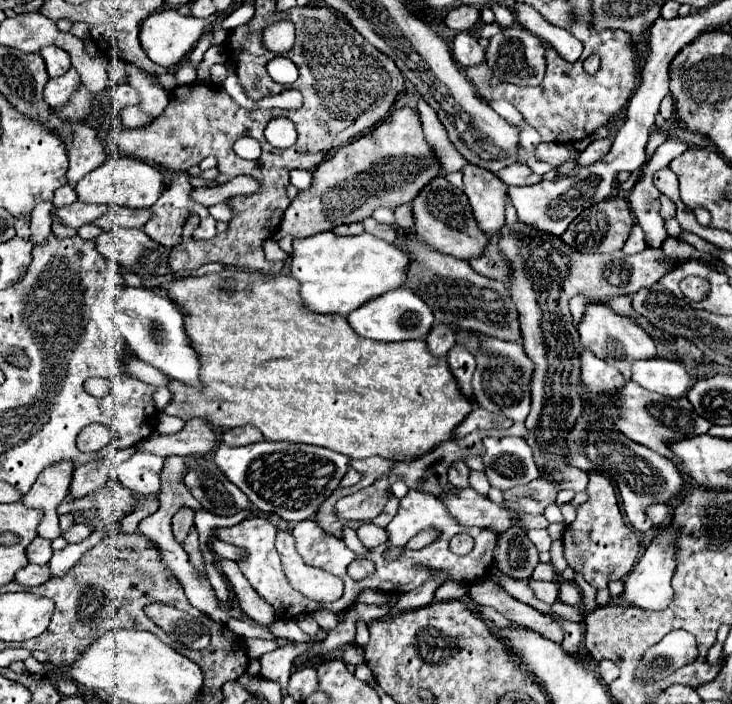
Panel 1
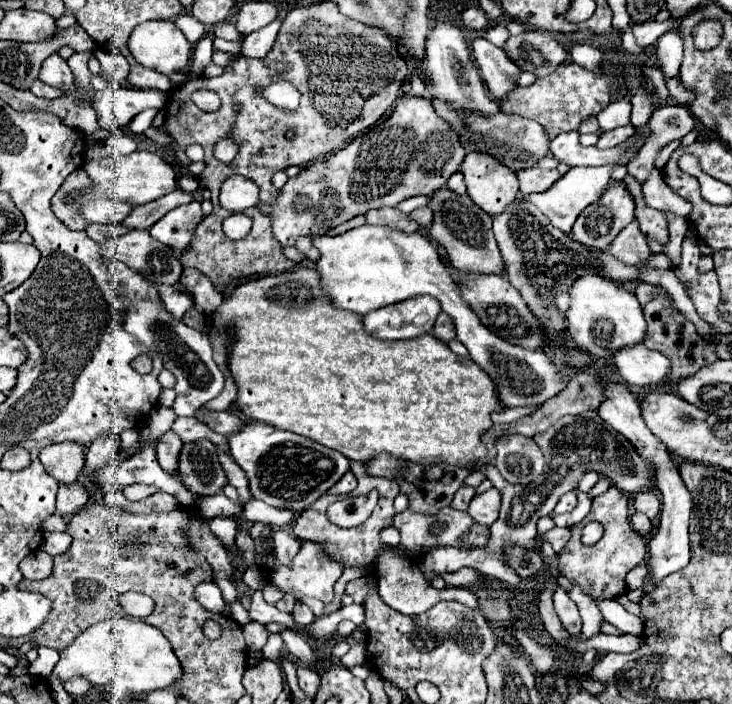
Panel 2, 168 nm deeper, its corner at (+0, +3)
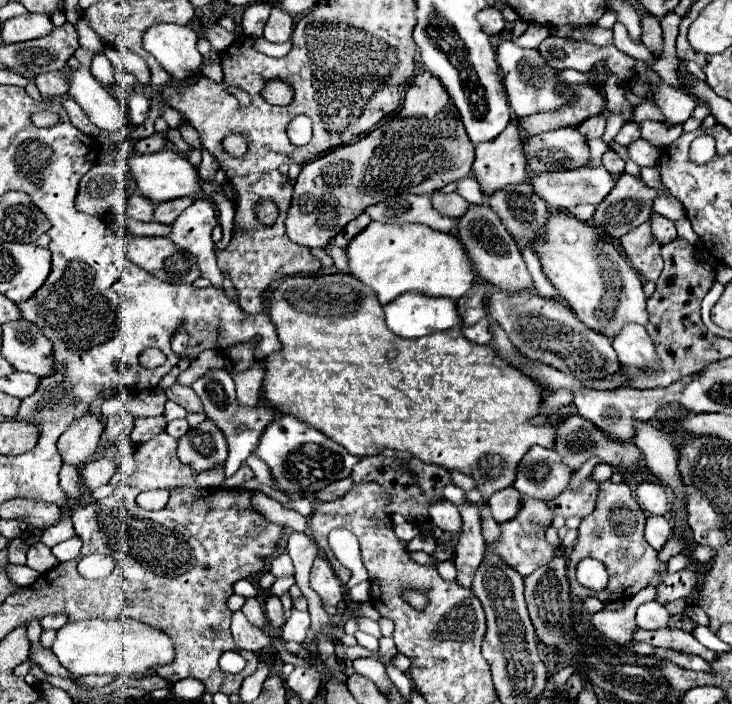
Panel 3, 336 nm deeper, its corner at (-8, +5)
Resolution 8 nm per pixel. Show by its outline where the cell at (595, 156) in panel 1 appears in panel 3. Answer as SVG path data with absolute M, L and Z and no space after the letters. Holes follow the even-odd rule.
M635 122L625 124L625 126L619 130L619 134L615 136L615 140L617 140L619 144L623 144L623 146L629 146L629 144L633 144L633 142L639 140L639 138L641 138L641 130L639 130L639 124L635 124Z

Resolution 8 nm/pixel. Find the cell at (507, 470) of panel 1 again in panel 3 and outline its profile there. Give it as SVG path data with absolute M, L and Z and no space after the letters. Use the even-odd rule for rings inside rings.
M535 446L521 460L513 486L525 496L553 500L569 486L569 480L571 470L563 464L559 454L555 450Z

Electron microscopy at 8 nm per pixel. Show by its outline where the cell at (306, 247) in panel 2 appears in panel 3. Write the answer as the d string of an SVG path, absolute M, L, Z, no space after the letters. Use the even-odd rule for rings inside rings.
M329 244L329 246L325 248L325 252L333 256L333 260L335 260L335 268L337 268L339 272L349 272L349 270L347 270L349 264L347 264L347 254L345 254L345 250L337 248L335 244Z

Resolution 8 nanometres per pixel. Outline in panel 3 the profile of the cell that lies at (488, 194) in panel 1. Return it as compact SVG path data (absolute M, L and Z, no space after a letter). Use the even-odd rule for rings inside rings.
M511 122L491 144L477 146L473 172L485 196L491 196L497 188L505 188L509 184L521 184L527 180L527 158L523 154L523 142L525 136L521 134L521 128L515 122Z

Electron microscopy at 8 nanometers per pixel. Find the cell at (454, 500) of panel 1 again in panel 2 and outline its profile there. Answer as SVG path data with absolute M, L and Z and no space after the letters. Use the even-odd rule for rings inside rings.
M491 488L483 494L477 494L467 508L467 514L483 526L491 526L499 518L499 504L501 504L501 494L499 490Z

